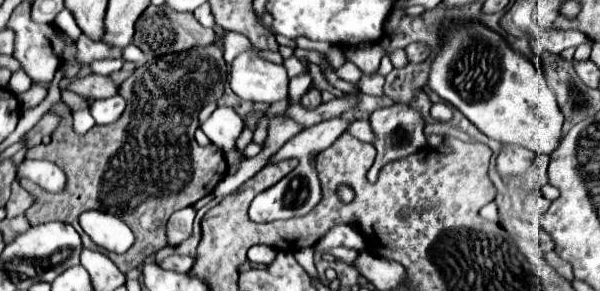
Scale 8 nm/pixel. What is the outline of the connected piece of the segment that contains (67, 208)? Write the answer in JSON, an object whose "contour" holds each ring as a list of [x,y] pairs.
{"contour":[[[216,27],[214,31],[218,41],[210,47],[196,47],[184,53],[156,57],[140,65],[124,81],[124,87],[118,87],[118,95],[126,99],[126,111],[112,125],[94,125],[84,137],[78,137],[72,131],[72,115],[64,101],[60,99],[52,105],[52,109],[62,117],[60,125],[56,127],[56,133],[52,133],[52,141],[28,149],[26,159],[48,159],[56,163],[66,173],[68,181],[62,193],[50,195],[26,179],[18,179],[36,199],[24,213],[30,225],[48,221],[70,223],[80,233],[84,247],[90,249],[94,243],[90,243],[90,237],[80,229],[78,215],[88,209],[118,215],[134,231],[136,243],[124,255],[106,255],[124,273],[142,265],[148,255],[166,247],[168,217],[210,195],[226,177],[224,155],[214,149],[214,145],[200,147],[194,139],[200,109],[222,97],[224,81],[228,77],[220,45],[224,29]]]}

